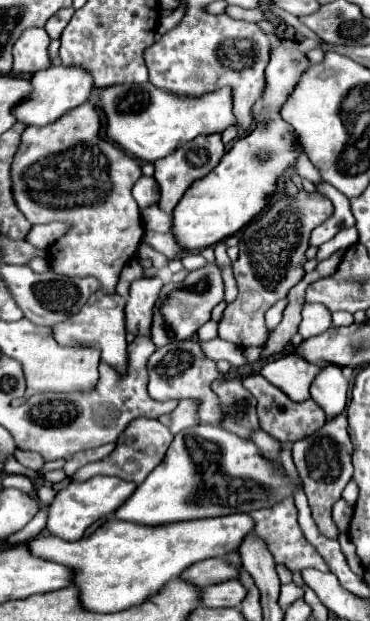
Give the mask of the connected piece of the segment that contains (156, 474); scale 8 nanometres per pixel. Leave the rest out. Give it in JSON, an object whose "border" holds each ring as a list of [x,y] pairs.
{"border":[[[197,425],[191,429],[183,429],[181,433],[175,435],[161,465],[155,467],[147,475],[147,479],[135,489],[135,493],[117,509],[115,519],[135,521],[139,525],[167,525],[171,521],[191,521],[191,519],[221,517],[231,513],[251,513],[255,509],[275,505],[277,501],[291,495],[293,495],[293,485],[289,483],[289,479],[279,473],[277,465],[261,457],[253,441],[235,437],[233,433],[215,425]]]}

